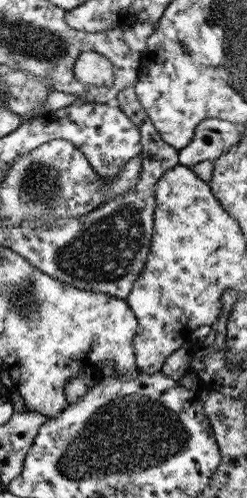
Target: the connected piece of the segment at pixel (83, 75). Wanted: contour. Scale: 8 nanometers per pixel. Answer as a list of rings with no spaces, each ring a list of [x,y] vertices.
[[[85,51],[74,62],[74,77],[83,84],[93,86],[113,86],[114,68],[103,54]]]

